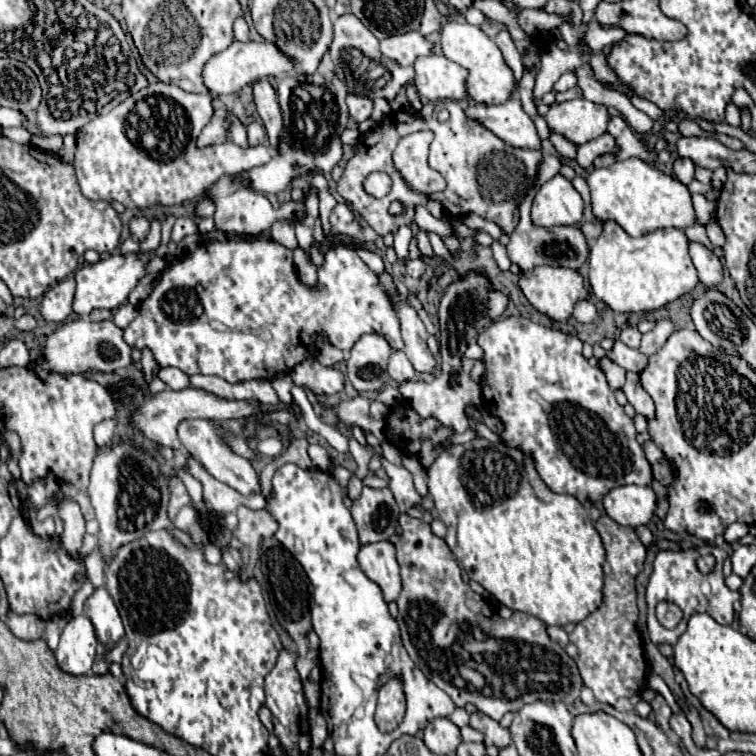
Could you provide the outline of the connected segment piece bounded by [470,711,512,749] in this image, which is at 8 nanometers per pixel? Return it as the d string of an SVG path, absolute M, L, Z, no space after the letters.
M474 713L470 715L470 727L474 727L476 731L480 731L484 735L484 743L490 747L498 747L498 749L504 749L508 745L512 745L512 739L510 739L510 731L506 727L502 727L498 721L486 717L484 713Z

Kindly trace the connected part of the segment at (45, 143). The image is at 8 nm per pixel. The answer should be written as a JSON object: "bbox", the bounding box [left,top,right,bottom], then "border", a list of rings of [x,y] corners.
{"bbox":[32,135,63,154],"border":[[[34,135],[32,137],[32,145],[40,147],[40,150],[48,153],[56,154],[63,144],[63,137],[61,135],[54,135],[54,137],[42,137],[42,135]]]}

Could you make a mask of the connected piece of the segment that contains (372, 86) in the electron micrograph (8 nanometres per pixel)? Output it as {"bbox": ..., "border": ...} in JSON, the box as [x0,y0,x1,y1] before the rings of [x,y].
{"bbox":[328,13,414,99],"border":[[[344,13],[344,15],[336,17],[334,37],[328,47],[328,55],[334,63],[334,69],[338,71],[340,81],[344,81],[350,91],[354,91],[358,95],[366,95],[370,99],[376,99],[376,97],[394,99],[398,95],[398,91],[404,85],[412,83],[412,79],[414,79],[412,67],[402,69],[388,59],[386,59],[386,67],[382,65],[382,53],[378,49],[378,39],[370,33],[370,29],[366,29],[366,25],[362,25],[362,21],[358,21],[358,17],[354,17],[354,13]]]}

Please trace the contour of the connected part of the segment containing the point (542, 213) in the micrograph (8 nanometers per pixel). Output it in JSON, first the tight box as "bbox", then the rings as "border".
{"bbox":[532,175,584,227],"border":[[[554,175],[550,181],[540,185],[532,203],[532,221],[538,227],[554,225],[578,225],[582,219],[584,201],[572,183]]]}

